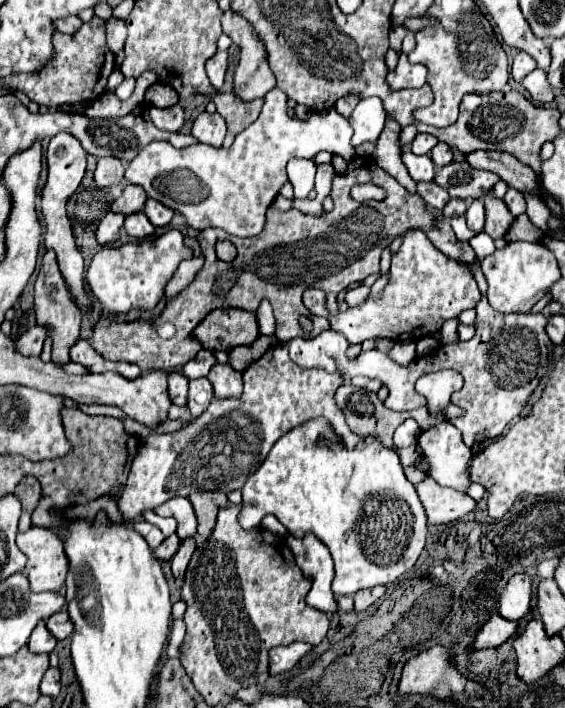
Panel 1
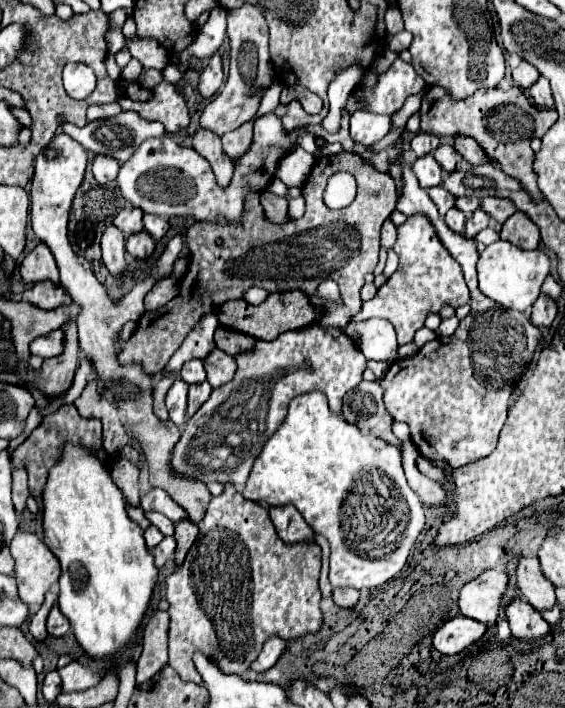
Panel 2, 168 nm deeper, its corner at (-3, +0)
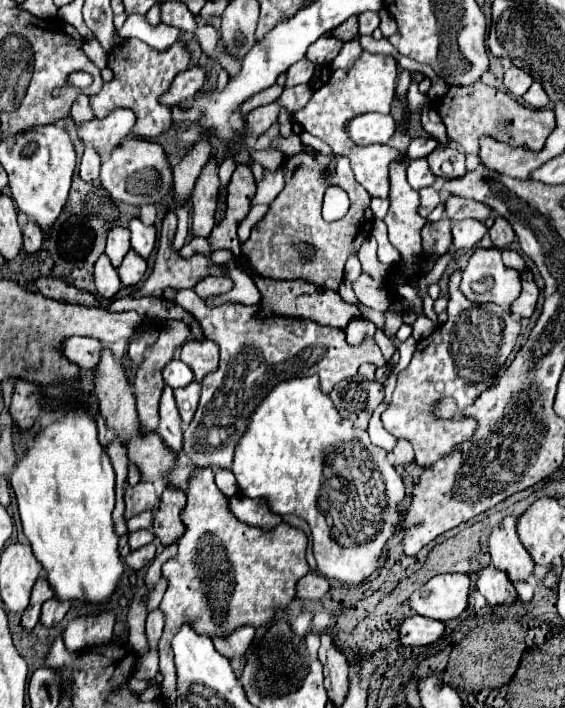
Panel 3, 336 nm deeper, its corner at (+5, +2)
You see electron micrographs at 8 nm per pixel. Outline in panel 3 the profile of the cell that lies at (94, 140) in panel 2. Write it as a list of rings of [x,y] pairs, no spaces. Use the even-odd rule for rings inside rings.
[[[117,108],[105,118],[93,118],[77,126],[77,132],[83,142],[91,144],[101,158],[109,158],[109,150],[117,148],[123,138],[131,134],[135,114],[127,108]]]

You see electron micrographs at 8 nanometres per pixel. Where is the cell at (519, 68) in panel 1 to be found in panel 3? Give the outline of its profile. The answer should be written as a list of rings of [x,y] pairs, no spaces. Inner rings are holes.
[[[511,66],[509,70],[505,70],[505,86],[507,86],[507,90],[511,94],[523,96],[529,90],[531,84],[533,84],[533,78],[529,74],[525,74],[523,70],[519,70],[515,66]]]

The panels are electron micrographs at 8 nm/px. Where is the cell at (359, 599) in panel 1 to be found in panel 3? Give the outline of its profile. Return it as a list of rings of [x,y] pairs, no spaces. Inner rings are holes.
[[[305,574],[301,580],[297,580],[297,590],[295,590],[295,598],[309,598],[309,600],[317,600],[323,598],[329,592],[329,582],[319,576],[319,574]]]

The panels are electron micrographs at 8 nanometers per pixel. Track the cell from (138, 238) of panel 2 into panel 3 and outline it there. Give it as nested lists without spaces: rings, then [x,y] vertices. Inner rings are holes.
[[[133,250],[123,258],[121,262],[121,268],[117,270],[119,272],[119,278],[121,278],[121,284],[125,288],[131,288],[131,286],[137,286],[139,280],[143,278],[147,270],[147,262],[141,260],[139,254],[133,254]]]

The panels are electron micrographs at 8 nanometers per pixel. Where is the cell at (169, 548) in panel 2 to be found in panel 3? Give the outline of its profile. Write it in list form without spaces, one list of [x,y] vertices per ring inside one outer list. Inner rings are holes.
[[[149,544],[149,546],[143,546],[139,550],[133,550],[125,556],[125,564],[133,570],[141,570],[145,566],[151,564],[151,560],[155,558],[155,544]]]

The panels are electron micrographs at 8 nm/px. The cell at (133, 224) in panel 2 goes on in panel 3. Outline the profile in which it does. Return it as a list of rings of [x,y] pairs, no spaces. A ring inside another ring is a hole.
[[[115,226],[111,232],[109,232],[109,238],[107,238],[107,248],[105,248],[105,254],[109,258],[109,262],[119,268],[125,254],[131,250],[131,244],[129,244],[129,230],[127,228],[121,228],[121,226]]]

